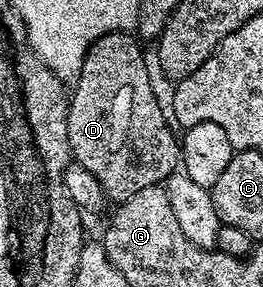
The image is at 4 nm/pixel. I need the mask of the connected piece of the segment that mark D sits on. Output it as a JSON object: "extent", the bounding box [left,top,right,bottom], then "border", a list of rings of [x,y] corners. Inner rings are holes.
{"extent":[67,32,181,202],"border":[[[133,32],[103,34],[87,50],[83,70],[68,97],[67,134],[72,159],[95,174],[113,202],[168,180],[178,171],[181,159],[181,145],[169,129],[166,109],[161,109],[153,93],[153,80],[141,47],[142,41]]]}

